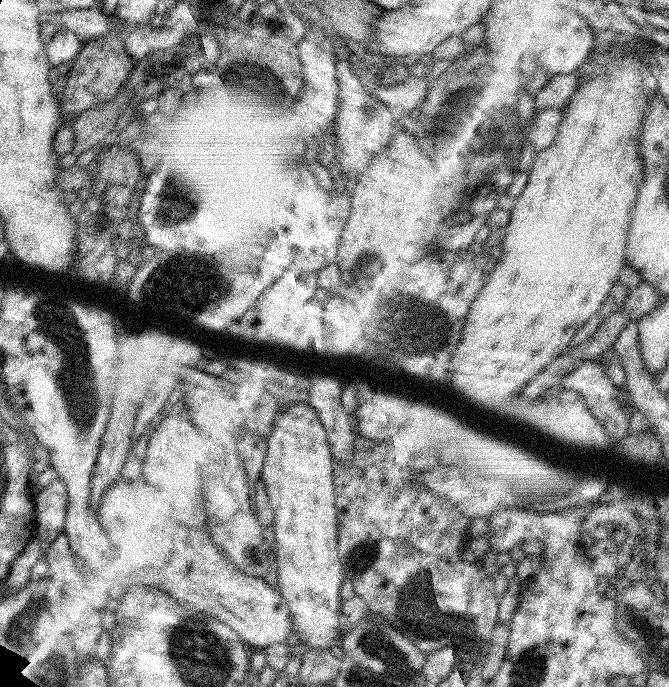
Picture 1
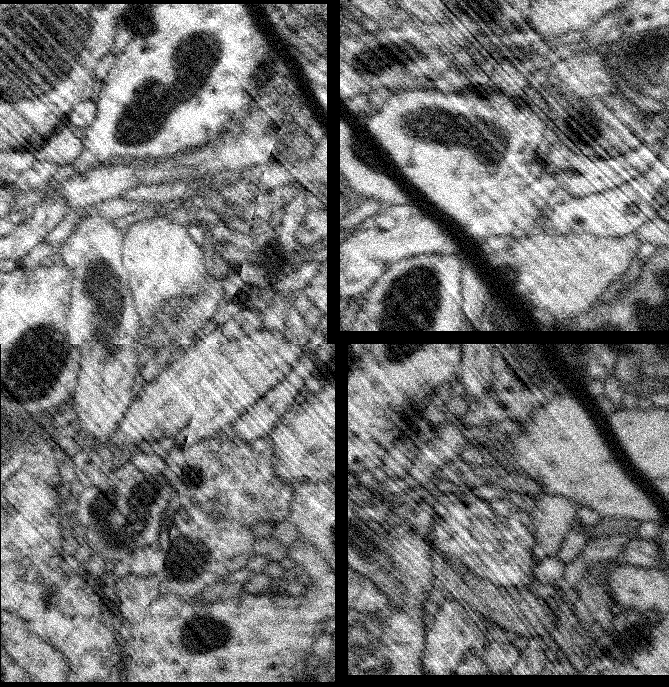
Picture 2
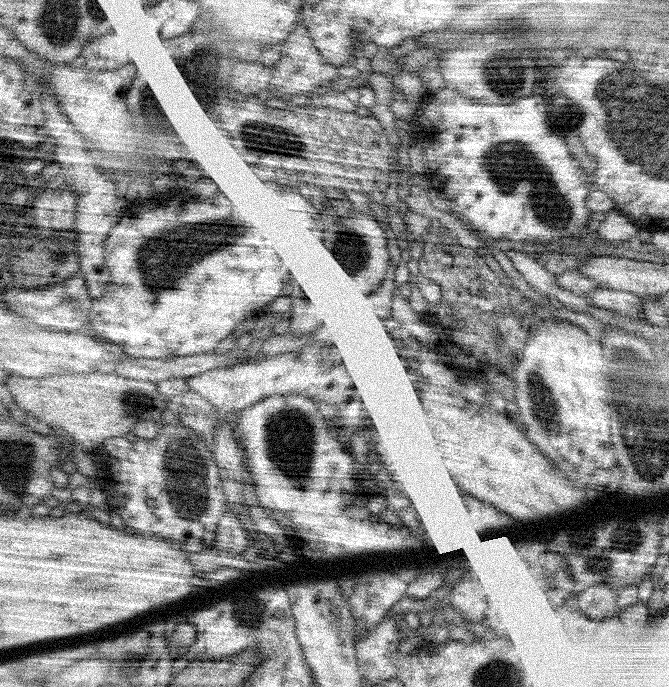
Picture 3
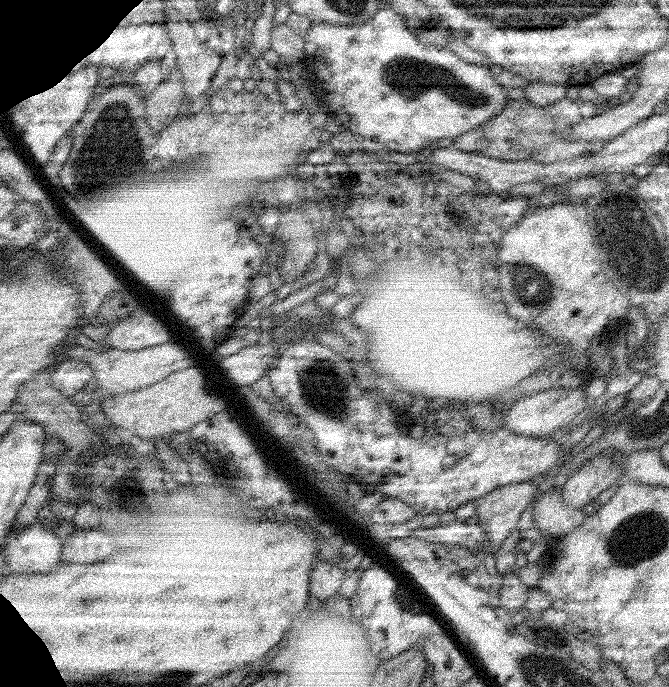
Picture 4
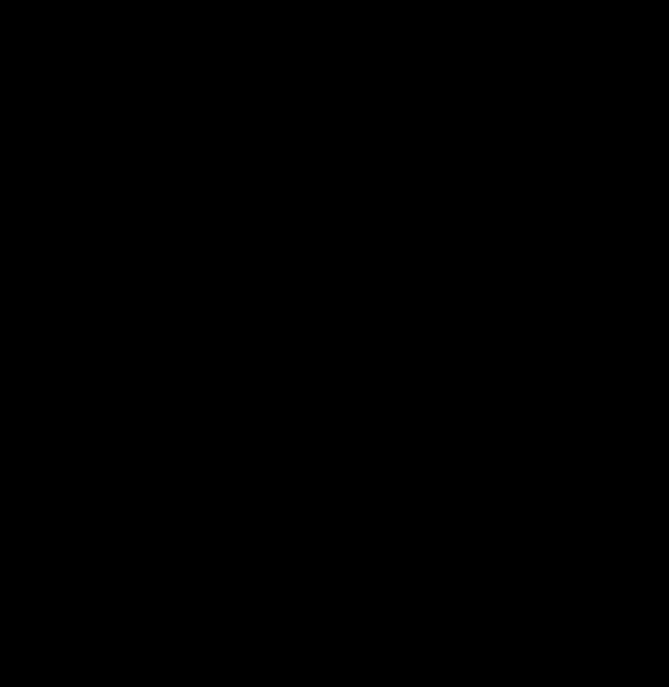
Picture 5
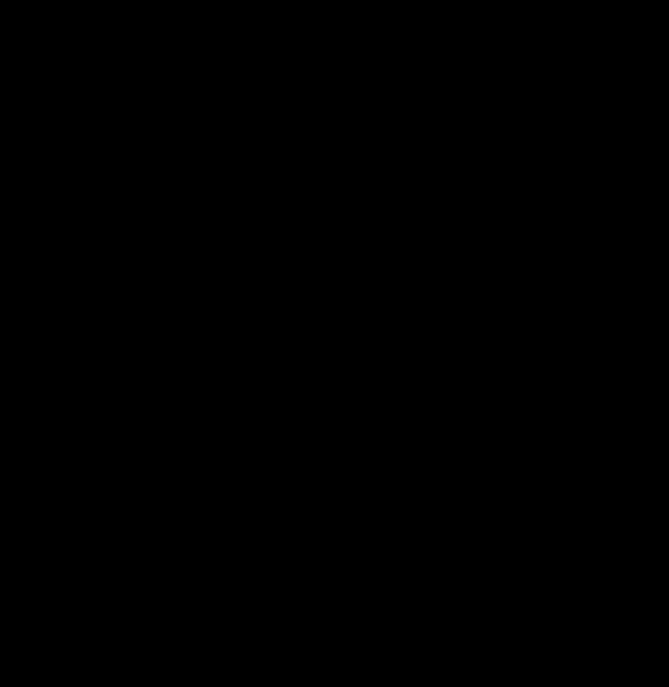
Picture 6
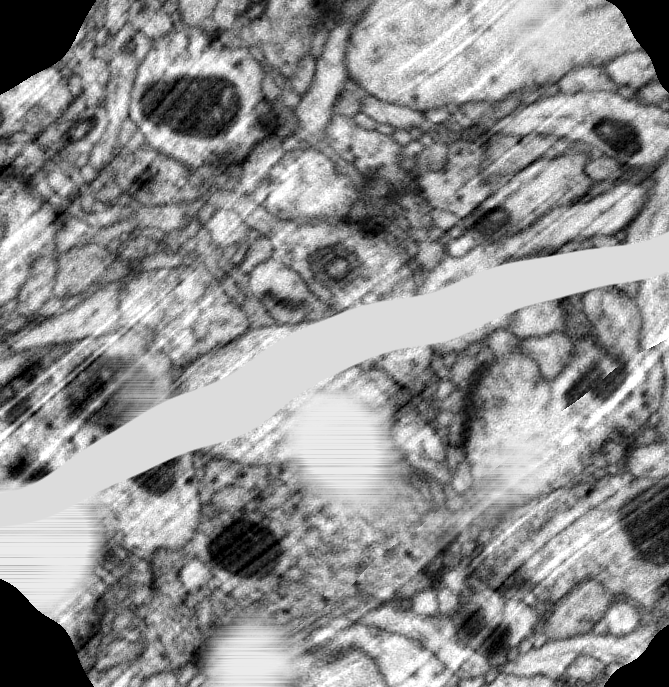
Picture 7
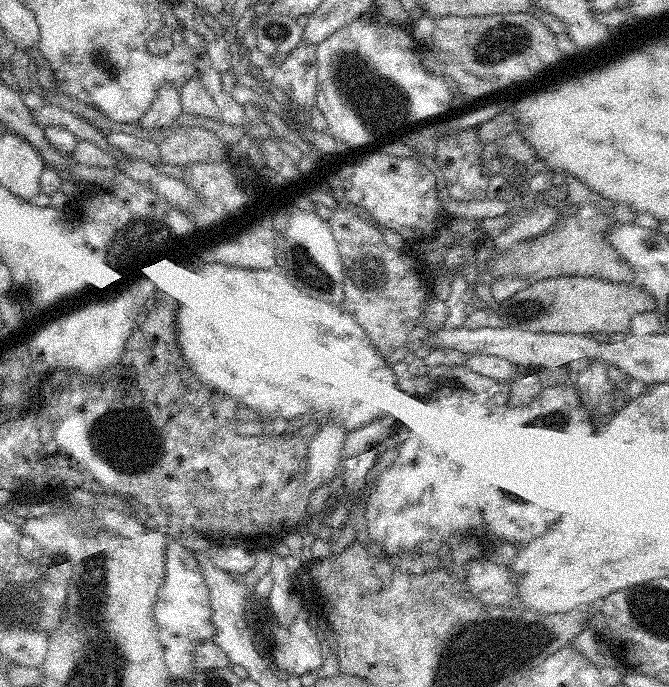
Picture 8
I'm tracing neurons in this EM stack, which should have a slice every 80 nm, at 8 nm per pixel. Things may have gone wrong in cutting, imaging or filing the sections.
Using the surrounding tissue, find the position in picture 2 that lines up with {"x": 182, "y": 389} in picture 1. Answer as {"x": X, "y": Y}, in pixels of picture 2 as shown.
{"x": 217, "y": 210}

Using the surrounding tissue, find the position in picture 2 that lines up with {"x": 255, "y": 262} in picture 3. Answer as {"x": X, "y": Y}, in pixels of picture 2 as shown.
{"x": 414, "y": 156}

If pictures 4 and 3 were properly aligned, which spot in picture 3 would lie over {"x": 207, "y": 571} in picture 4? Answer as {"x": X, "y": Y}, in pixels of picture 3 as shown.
{"x": 64, "y": 556}

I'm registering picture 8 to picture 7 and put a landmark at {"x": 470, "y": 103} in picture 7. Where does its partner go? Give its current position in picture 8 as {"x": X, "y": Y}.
{"x": 583, "y": 186}

